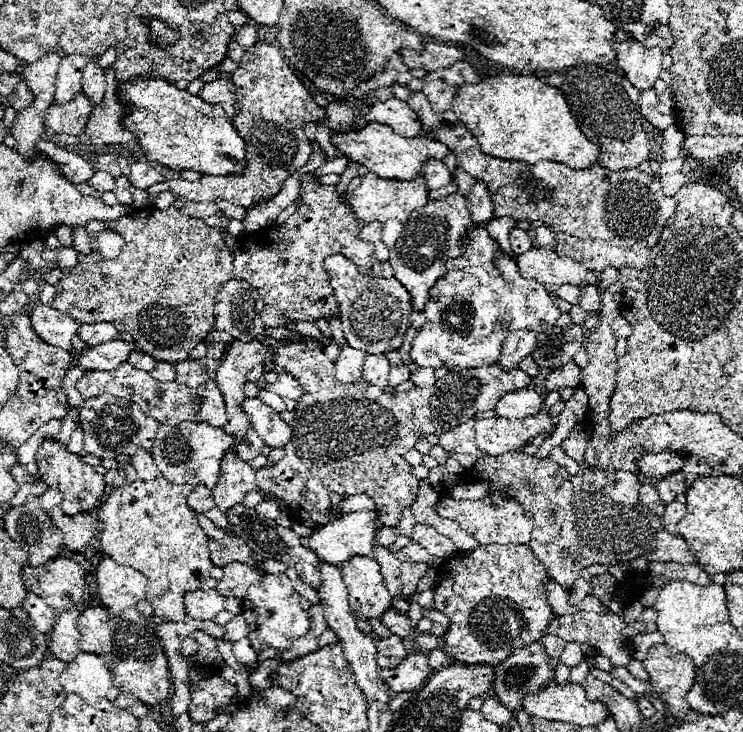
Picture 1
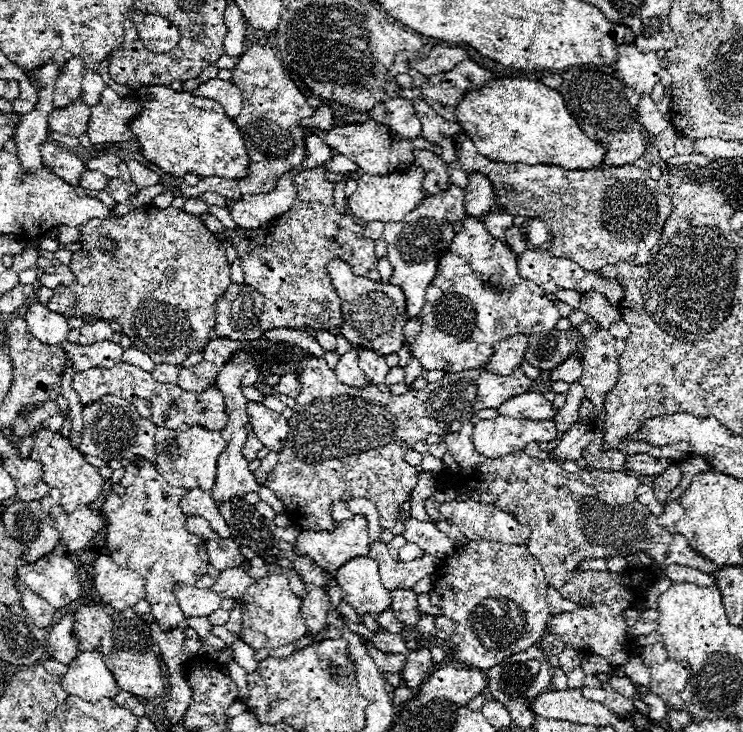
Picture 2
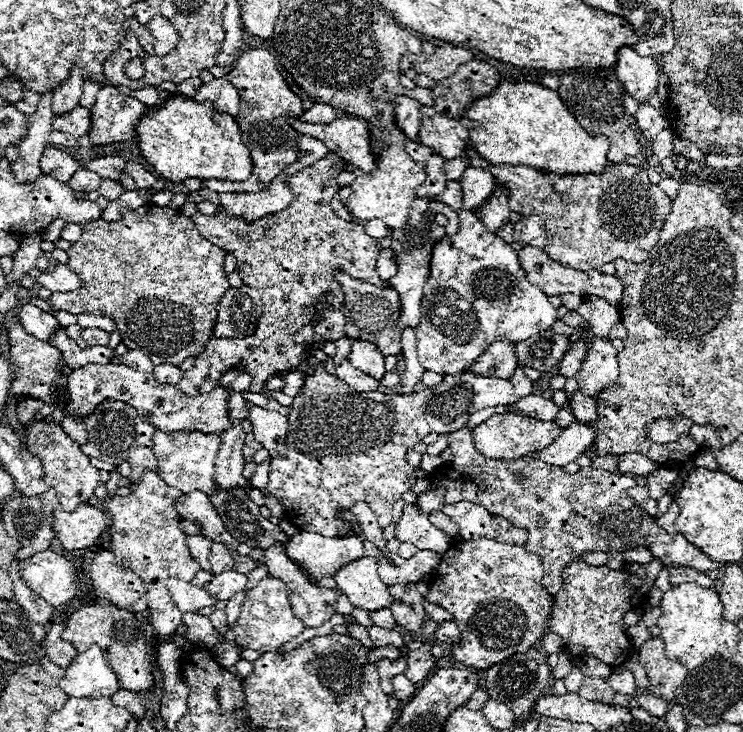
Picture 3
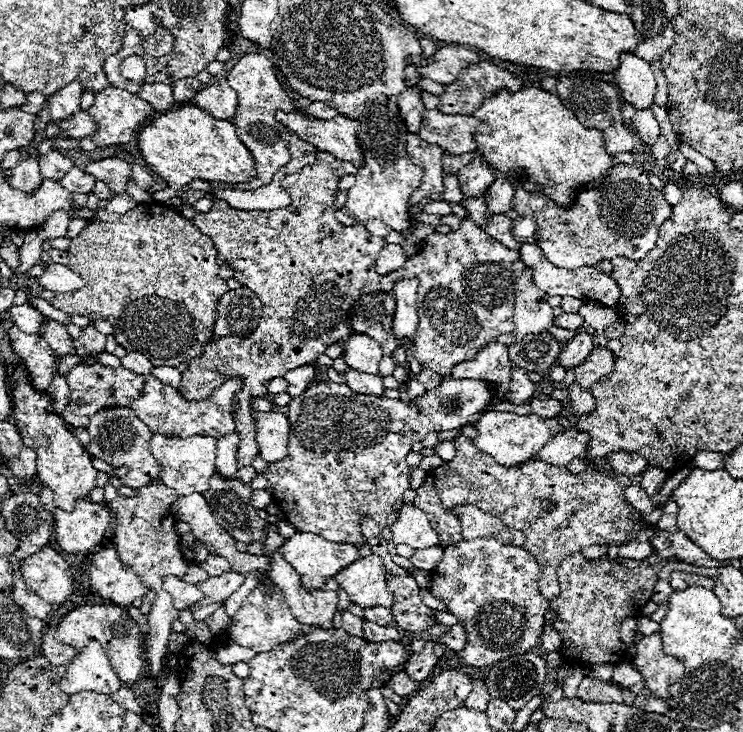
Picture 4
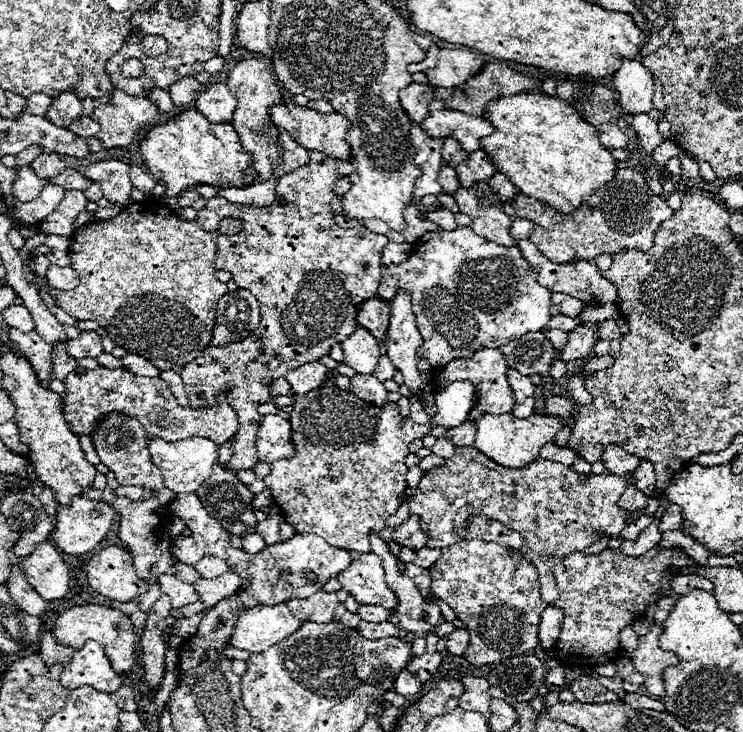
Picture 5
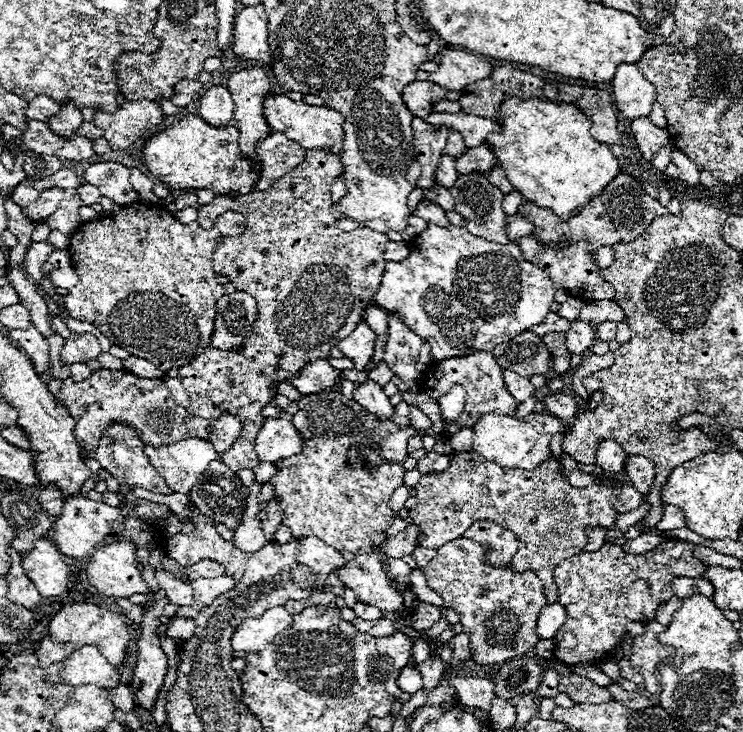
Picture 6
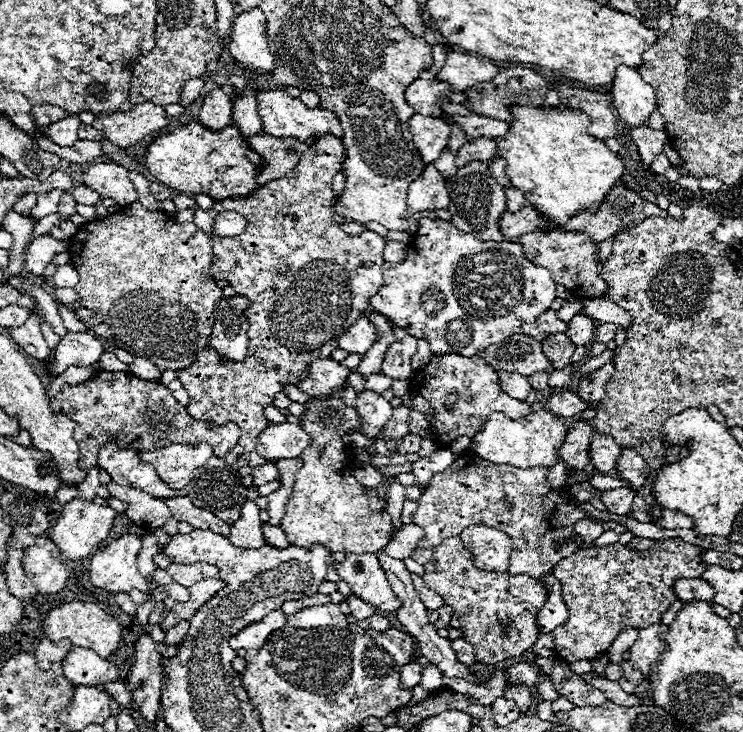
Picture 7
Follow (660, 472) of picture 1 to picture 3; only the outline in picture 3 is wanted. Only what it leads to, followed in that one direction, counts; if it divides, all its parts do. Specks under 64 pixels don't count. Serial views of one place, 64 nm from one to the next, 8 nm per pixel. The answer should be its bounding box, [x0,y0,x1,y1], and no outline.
[618,454,660,476]

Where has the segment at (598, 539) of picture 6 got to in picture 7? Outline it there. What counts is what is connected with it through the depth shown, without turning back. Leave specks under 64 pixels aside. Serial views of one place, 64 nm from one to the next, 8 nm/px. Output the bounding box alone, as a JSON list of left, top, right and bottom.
[574,516,604,548]

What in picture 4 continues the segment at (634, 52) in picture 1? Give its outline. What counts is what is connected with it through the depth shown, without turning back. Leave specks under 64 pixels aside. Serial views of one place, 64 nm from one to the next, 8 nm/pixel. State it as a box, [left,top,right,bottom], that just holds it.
[614,54,656,110]

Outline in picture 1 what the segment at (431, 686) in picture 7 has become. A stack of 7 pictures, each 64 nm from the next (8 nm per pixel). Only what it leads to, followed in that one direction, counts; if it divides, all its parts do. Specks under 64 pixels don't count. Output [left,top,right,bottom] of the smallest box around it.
[380,654,430,692]

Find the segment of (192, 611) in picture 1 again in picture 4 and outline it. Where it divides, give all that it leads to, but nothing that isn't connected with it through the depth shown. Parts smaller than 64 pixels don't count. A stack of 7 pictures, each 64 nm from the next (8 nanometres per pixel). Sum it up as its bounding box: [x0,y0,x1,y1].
[162,576,204,610]

